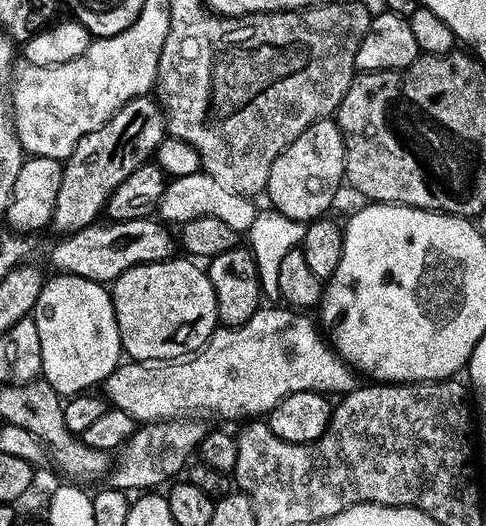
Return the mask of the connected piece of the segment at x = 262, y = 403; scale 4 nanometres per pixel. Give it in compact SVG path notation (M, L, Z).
M263 308L258 311L256 316L252 316L252 320L243 326L235 326L233 328L219 329L218 333L210 339L207 346L203 346L201 350L197 351L193 356L179 360L177 362L135 362L131 361L129 364L119 366L118 371L104 383L104 394L108 399L109 405L115 410L123 410L128 412L128 416L132 416L139 424L156 423L156 422L170 422L174 419L195 418L195 419L209 419L210 414L219 414L226 422L234 422L237 418L246 418L242 420L258 420L263 416L269 415L272 410L277 408L281 402L292 396L294 393L312 393L322 394L325 396L345 396L353 394L360 385L360 378L352 369L350 363L345 362L338 354L337 349L324 337L323 331L320 329L319 323L314 322L313 317L307 316L302 312L295 312L290 308L281 308L282 310L269 310Z

